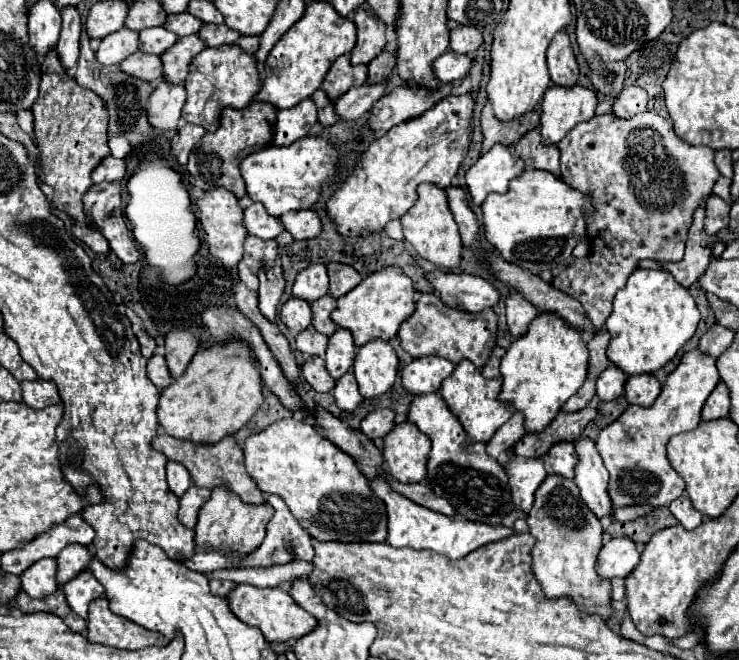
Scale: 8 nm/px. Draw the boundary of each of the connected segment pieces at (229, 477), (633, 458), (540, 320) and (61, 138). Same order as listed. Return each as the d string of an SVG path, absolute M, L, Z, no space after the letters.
M160 431L152 439L152 447L156 451L162 451L168 459L182 463L190 471L190 475L194 479L194 485L198 485L198 487L214 489L216 485L224 485L226 483L246 503L264 503L266 501L264 495L260 493L258 485L246 473L246 467L244 467L244 451L242 451L242 447L236 443L236 439L232 435L224 437L216 445L202 445L202 443L194 443L194 441L188 441L188 439L176 439L176 437Z
M698 349L688 351L680 365L668 375L662 385L662 393L650 407L628 405L628 409L608 427L604 427L596 439L596 449L604 459L610 473L608 495L614 507L652 505L668 507L676 497L686 491L684 479L676 473L668 459L666 445L670 437L686 431L694 431L702 421L702 407L708 395L718 385L720 375L716 361Z
M512 291L504 299L504 303L506 303L506 319L510 333L518 339L512 341L510 349L502 357L500 373L504 385L500 399L512 403L516 411L524 413L526 429L538 433L556 417L562 405L584 385L588 373L588 357L590 357L588 345L582 339L580 331L572 329L556 313L550 311L538 313L538 309L522 293Z
M50 49L46 57L42 59L42 83L40 83L40 97L36 99L36 105L32 107L34 113L34 131L36 131L36 143L40 149L40 163L44 173L40 175L42 183L50 185L54 189L52 203L66 211L70 217L74 217L74 235L84 241L92 251L96 253L108 253L108 241L102 237L102 233L96 229L96 225L84 215L82 197L86 189L92 187L90 173L94 167L110 155L108 149L108 109L94 91L84 89L68 75L68 71L62 67L60 57L56 55L56 49Z

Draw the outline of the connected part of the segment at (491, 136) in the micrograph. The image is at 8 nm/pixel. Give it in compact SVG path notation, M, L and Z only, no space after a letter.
M488 101L482 109L482 133L484 133L484 143L482 143L482 153L492 149L494 143L504 143L512 145L516 137L522 137L528 129L538 127L540 113L532 109L530 113L524 113L520 117L514 117L510 121L500 121L496 119L492 111L492 103Z

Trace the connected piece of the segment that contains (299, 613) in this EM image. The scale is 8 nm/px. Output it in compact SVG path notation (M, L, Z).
M238 585L228 595L228 603L230 603L232 613L240 621L244 621L252 627L258 627L268 643L284 643L284 641L300 639L318 627L316 617L312 617L306 609L302 609L292 599L292 595L282 587L264 587L262 589L262 587L254 587L254 585Z

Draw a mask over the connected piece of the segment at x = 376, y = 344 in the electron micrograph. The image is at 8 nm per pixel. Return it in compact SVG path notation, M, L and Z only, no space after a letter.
M372 339L368 345L362 345L354 359L354 375L360 387L362 397L378 397L386 393L398 373L398 355L390 341Z

